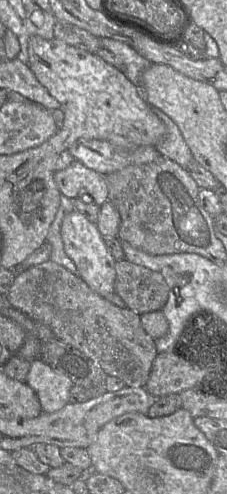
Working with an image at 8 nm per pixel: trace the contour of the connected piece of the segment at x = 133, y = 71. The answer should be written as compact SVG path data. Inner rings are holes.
M105 37L100 38L100 42L102 48L109 50L122 60L123 73L140 88L142 74L151 62L126 42Z

